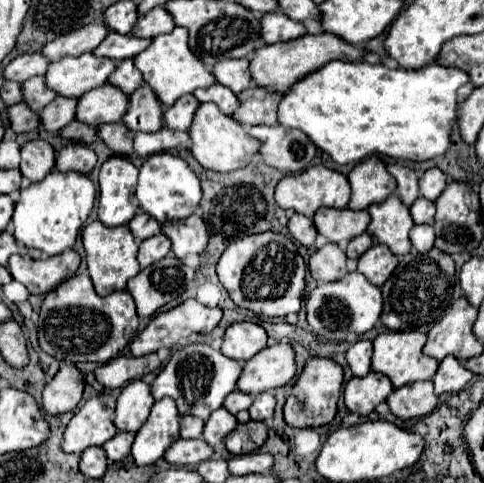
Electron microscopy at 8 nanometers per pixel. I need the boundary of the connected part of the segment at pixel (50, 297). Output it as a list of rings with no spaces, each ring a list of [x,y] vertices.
[[[74,276],[62,282],[56,290],[48,292],[38,320],[38,340],[46,354],[68,360],[72,364],[78,362],[108,362],[116,358],[138,334],[138,314],[134,306],[134,298],[122,290],[114,292],[106,298],[94,292],[90,276]]]

